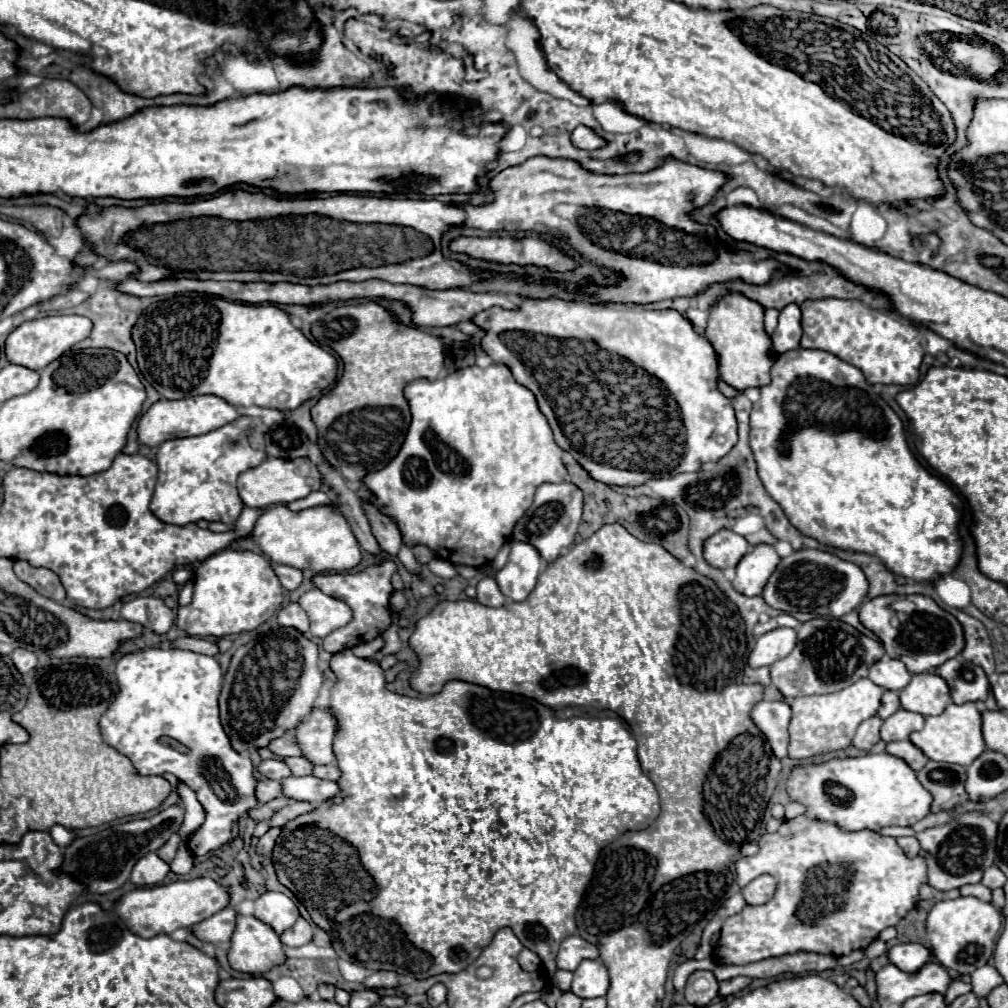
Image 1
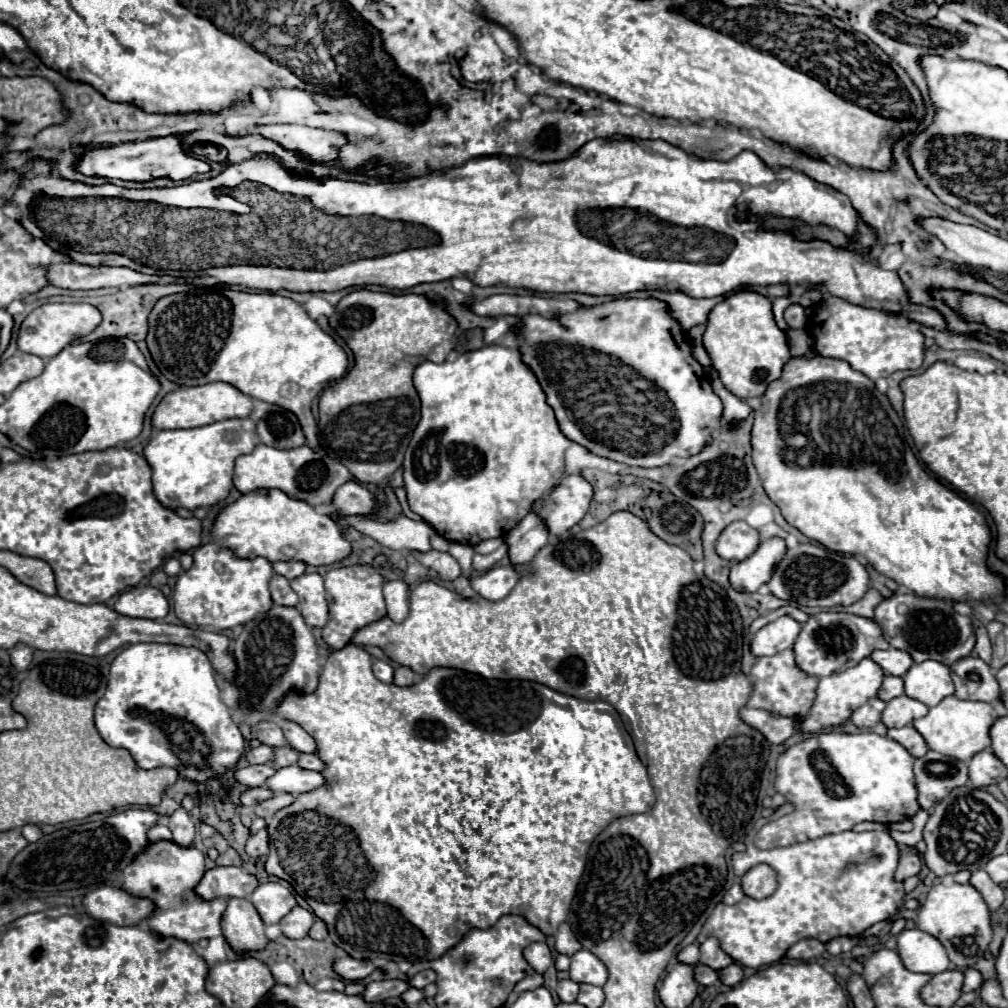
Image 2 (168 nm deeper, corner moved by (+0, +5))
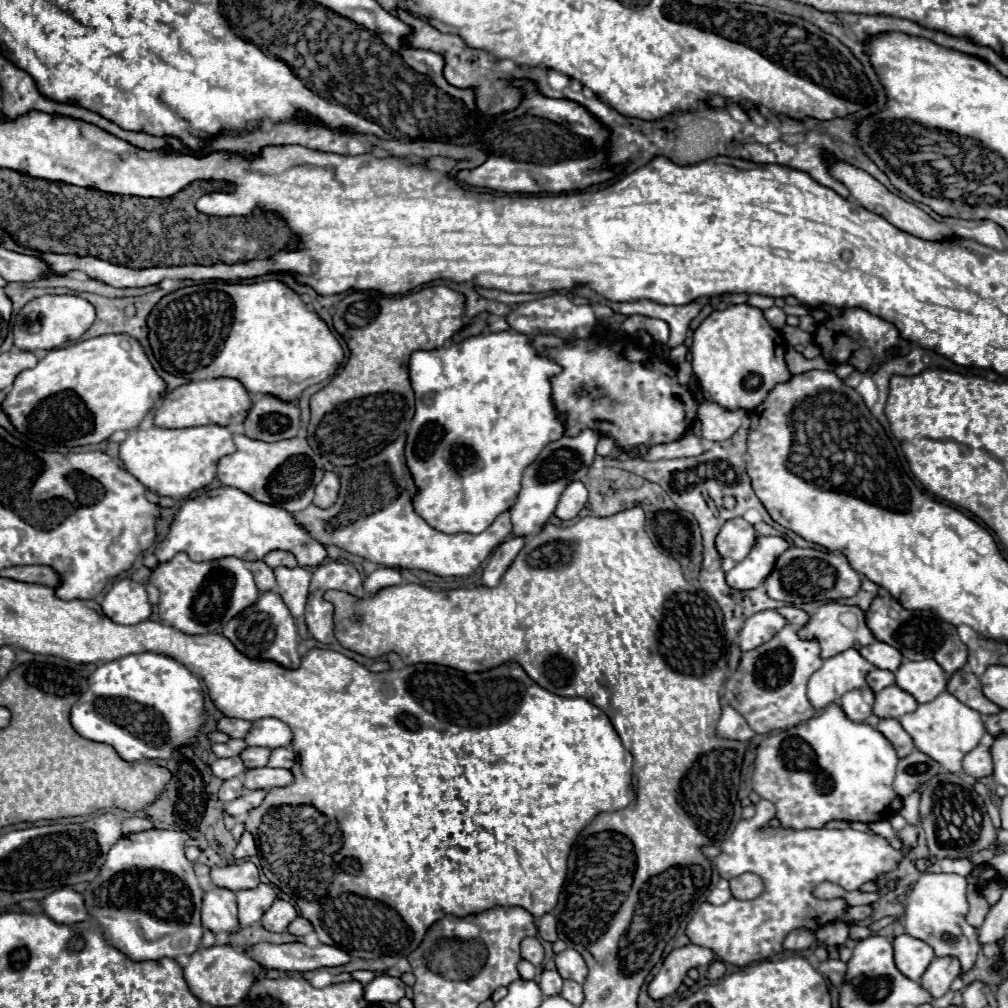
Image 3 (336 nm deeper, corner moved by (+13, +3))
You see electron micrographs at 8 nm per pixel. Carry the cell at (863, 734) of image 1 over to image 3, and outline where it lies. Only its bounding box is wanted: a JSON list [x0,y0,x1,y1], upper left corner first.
[840,687,874,721]

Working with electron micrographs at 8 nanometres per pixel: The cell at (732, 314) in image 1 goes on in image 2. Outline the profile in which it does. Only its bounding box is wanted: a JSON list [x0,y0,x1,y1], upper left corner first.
[703,291,791,399]

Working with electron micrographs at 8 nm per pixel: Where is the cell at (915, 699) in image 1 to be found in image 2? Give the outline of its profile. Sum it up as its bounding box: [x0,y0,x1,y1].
[905,661,953,707]

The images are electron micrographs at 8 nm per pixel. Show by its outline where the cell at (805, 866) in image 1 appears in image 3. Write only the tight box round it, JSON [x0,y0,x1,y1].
[686,799,918,967]

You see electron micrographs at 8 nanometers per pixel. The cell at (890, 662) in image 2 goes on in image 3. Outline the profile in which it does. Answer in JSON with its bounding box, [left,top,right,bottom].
[860,641,902,671]

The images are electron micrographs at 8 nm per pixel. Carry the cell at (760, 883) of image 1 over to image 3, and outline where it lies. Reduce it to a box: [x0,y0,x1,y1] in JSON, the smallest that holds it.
[730,873,764,899]

